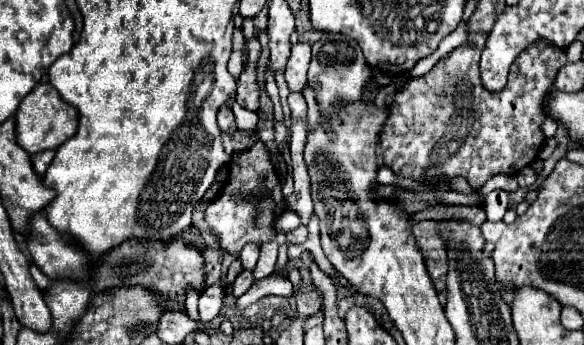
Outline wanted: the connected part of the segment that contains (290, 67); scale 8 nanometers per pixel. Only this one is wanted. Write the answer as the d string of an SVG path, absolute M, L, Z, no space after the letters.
M298 42L286 64L286 84L290 92L300 92L306 86L306 72L310 64L310 44Z

